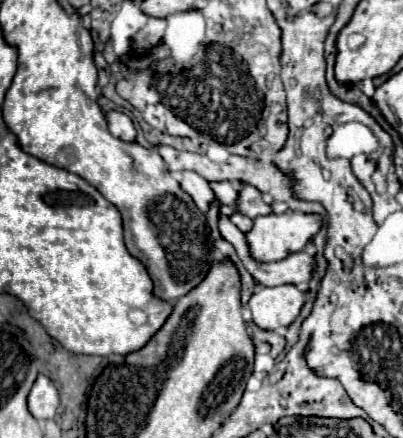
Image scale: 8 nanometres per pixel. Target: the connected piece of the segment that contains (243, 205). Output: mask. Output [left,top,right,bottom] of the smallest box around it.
[236,185,272,219]

